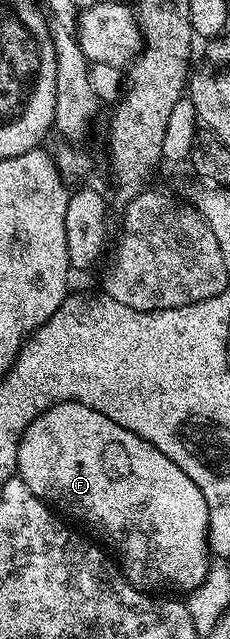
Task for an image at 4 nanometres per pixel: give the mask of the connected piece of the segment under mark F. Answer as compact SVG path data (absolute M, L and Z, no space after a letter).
M71 401L69 403L58 403L42 412L42 414L37 415L32 421L32 425L28 425L28 429L22 434L22 440L18 443L18 469L16 475L17 478L24 481L24 485L28 485L28 489L32 489L32 493L36 493L36 497L42 500L43 503L53 505L63 516L71 515L72 518L79 519L87 527L85 530L103 548L113 552L122 568L122 574L126 576L126 581L131 583L133 587L138 587L147 593L182 593L178 591L189 593L196 590L200 585L200 581L204 581L212 558L208 501L204 501L204 493L200 493L200 489L196 489L196 481L192 481L192 477L188 477L188 473L184 473L184 469L180 469L180 465L176 465L168 457L164 457L164 453L160 453L160 449L156 449L136 433L132 433L128 429L116 425L116 421L104 417L104 413L100 413L83 403Z

